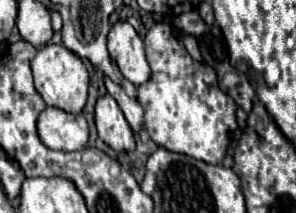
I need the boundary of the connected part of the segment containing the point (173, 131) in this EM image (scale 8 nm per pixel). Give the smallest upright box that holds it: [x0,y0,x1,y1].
[137,23,237,165]

